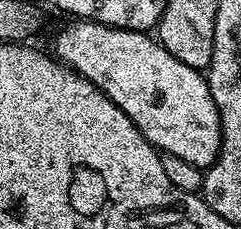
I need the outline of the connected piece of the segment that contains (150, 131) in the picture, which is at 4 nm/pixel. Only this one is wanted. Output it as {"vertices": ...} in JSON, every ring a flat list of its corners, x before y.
{"vertices":[[75,20,72,23,72,26,65,27,55,38,53,54,58,61,65,63,70,70,75,70,81,76,85,76,85,80,89,80,97,89,103,90,105,96,109,96,109,100,113,100,113,104,117,104,117,108,121,108,121,112,125,112,125,116,129,116,129,120,133,120,133,124,137,124,137,128,143,133,145,140,149,140,149,144,155,147,156,150,163,154,181,156,181,160,189,160,189,164,200,168,206,168,215,163,215,157,219,155,219,149,223,143,223,129,219,119,219,109,213,100,211,89,207,86,207,79,200,71,189,68,189,64,181,64,181,60,177,60,177,56,169,53,159,43,158,37,152,36,150,33,141,30,122,30,116,26,106,26,100,22,90,20]]}

